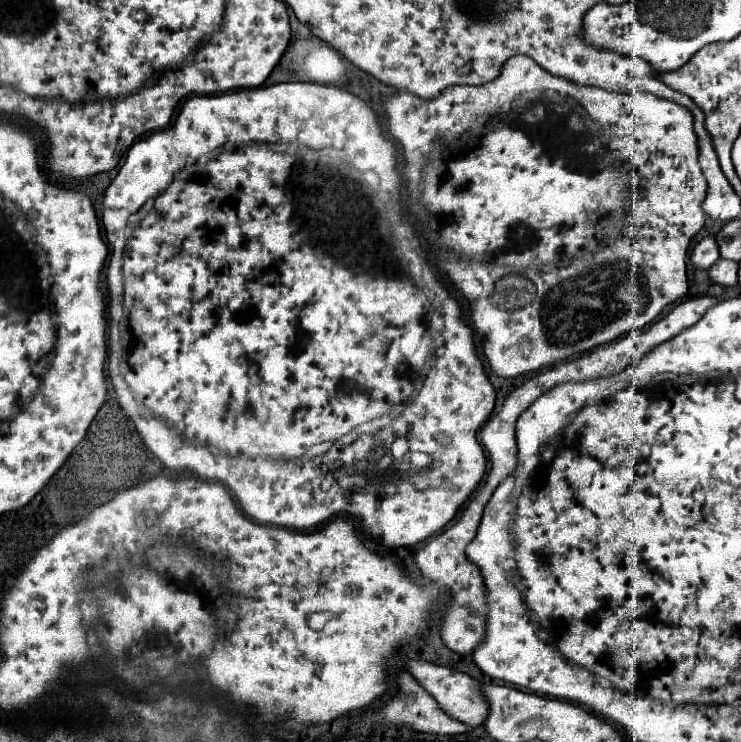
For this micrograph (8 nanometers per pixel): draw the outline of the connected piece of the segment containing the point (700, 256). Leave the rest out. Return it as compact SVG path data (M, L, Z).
M713 237L701 239L691 251L691 263L695 265L695 269L709 269L717 259L719 259L719 251Z

